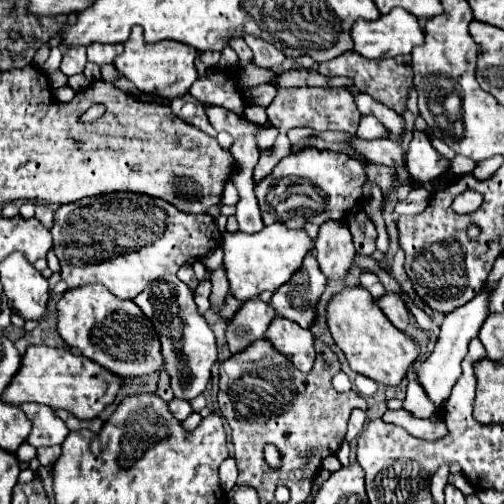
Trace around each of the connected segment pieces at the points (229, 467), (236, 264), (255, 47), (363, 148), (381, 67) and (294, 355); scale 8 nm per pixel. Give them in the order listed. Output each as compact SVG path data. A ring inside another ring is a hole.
M228 457L222 465L220 465L220 487L228 493L234 485L236 485L236 461L232 457Z
M282 223L264 227L260 233L224 233L224 267L228 273L230 289L236 297L248 301L258 297L262 291L276 291L288 283L290 277L302 267L306 253L314 251L314 239L304 229L288 229Z
M244 35L244 39L246 39L246 45L252 49L254 61L256 61L258 67L274 69L274 67L278 67L286 59L286 55L280 49L276 49L268 41L262 41L256 35Z
M352 139L354 149L366 157L368 163L386 165L386 167L406 167L406 153L392 139Z
M346 51L340 57L334 57L326 63L318 65L318 71L322 75L344 75L344 77L352 77L356 87L362 93L368 93L370 97L374 97L376 101L384 103L386 107L394 109L396 113L404 113L406 109L406 99L408 99L408 87L412 85L412 59L410 55L400 55L400 57L388 57L388 59L380 59L380 61L368 61L364 57L360 57L358 53Z
M276 317L276 321L272 321L272 325L266 331L266 339L298 371L308 373L312 369L316 351L314 351L314 335L308 329L302 329L300 325L284 317Z

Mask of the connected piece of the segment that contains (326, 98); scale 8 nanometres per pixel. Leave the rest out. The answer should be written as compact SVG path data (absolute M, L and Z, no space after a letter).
M280 87L274 101L268 105L268 121L274 125L284 139L290 127L310 127L314 131L346 131L356 133L360 123L360 111L356 115L354 95L344 87Z

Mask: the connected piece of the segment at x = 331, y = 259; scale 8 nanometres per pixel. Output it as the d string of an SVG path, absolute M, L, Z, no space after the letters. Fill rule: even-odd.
M328 221L320 225L316 239L316 261L326 279L342 281L354 265L356 249L348 227L340 221Z

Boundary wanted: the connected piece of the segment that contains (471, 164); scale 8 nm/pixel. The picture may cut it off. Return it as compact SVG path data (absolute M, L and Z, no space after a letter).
M456 155L456 157L450 162L449 171L455 176L461 176L471 173L476 165L477 162L472 159L463 157L462 155Z

